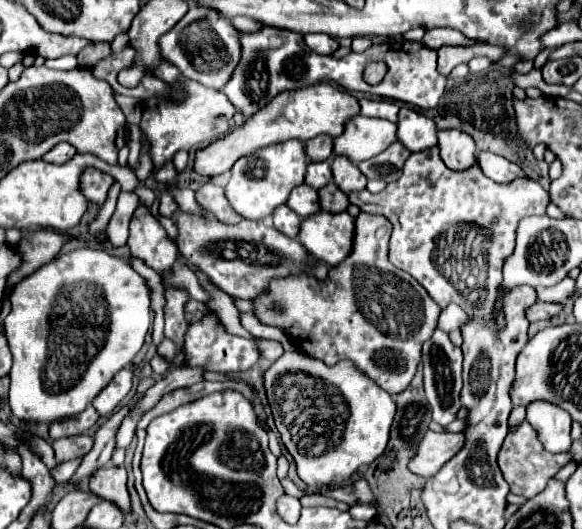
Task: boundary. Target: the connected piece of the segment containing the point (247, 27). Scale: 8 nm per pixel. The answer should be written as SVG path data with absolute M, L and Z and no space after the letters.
M235 17L233 19L233 27L237 27L237 31L243 31L243 33L255 33L263 25L257 23L257 21L253 21L253 19L249 19L249 17Z

